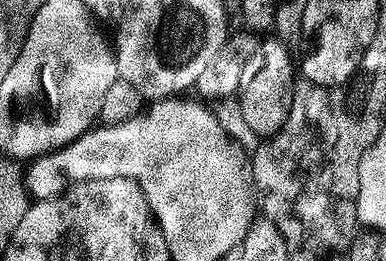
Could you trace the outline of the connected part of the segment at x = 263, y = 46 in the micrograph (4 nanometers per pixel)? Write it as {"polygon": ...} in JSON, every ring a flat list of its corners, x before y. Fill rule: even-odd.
{"polygon":[[279,38,261,39,256,45,254,54,246,58,238,93,242,115,250,129,260,138,272,136,286,122,288,108,292,104,293,83,294,56,288,45]]}

